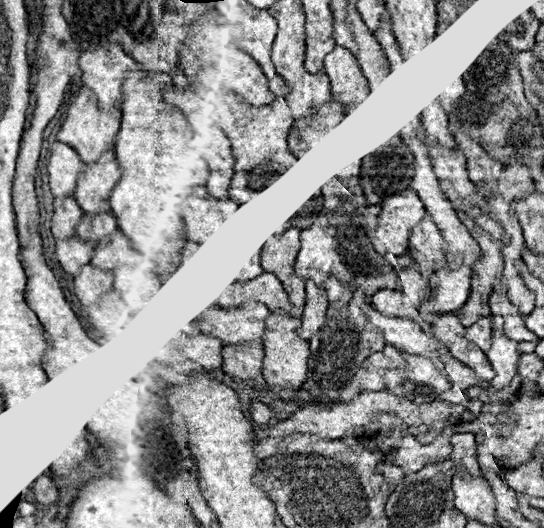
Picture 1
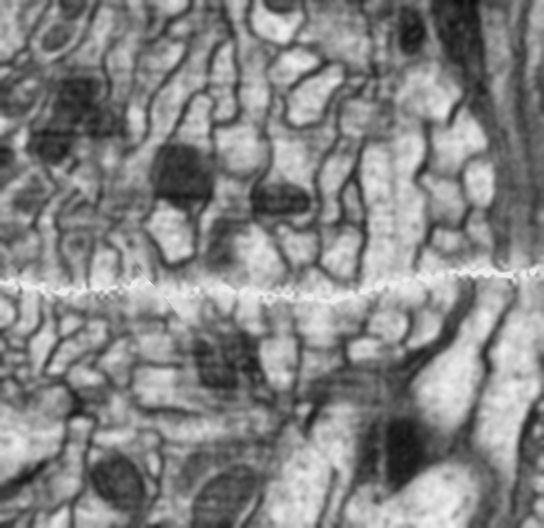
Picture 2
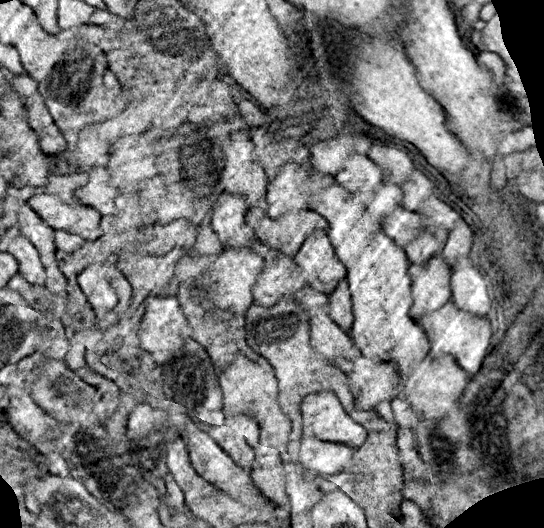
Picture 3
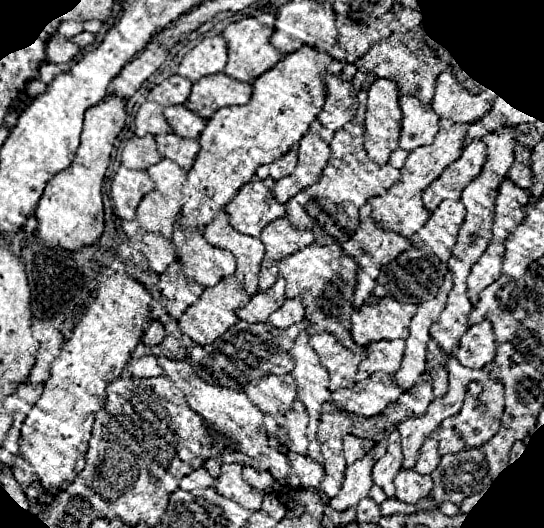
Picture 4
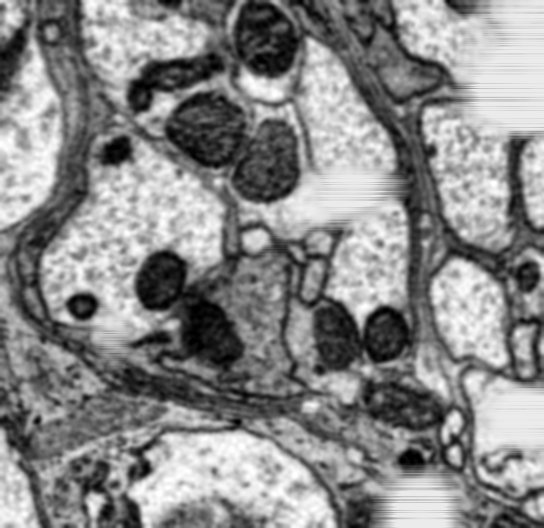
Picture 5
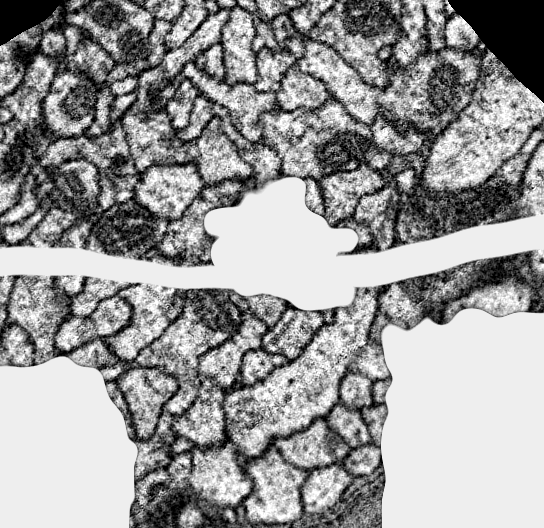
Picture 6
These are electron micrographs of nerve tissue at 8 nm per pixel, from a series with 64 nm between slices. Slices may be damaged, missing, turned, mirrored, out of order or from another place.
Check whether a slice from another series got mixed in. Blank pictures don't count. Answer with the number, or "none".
5

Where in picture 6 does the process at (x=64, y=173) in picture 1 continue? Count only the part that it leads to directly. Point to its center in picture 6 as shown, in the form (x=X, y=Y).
(x=324, y=486)

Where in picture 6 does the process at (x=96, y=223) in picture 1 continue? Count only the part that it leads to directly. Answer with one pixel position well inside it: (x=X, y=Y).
(x=349, y=423)

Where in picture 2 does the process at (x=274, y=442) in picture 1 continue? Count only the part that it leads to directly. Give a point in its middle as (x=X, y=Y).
(x=258, y=415)

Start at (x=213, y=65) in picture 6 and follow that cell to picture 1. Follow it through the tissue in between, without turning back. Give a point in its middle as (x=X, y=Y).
(x=481, y=334)

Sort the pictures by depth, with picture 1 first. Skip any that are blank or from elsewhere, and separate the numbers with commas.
1, 4, 2, 3, 6

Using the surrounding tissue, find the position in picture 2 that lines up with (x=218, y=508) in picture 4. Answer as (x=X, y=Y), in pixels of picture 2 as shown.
(x=116, y=465)

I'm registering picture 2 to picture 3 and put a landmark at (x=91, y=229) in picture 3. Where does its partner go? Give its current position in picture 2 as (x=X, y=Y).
(x=98, y=328)

